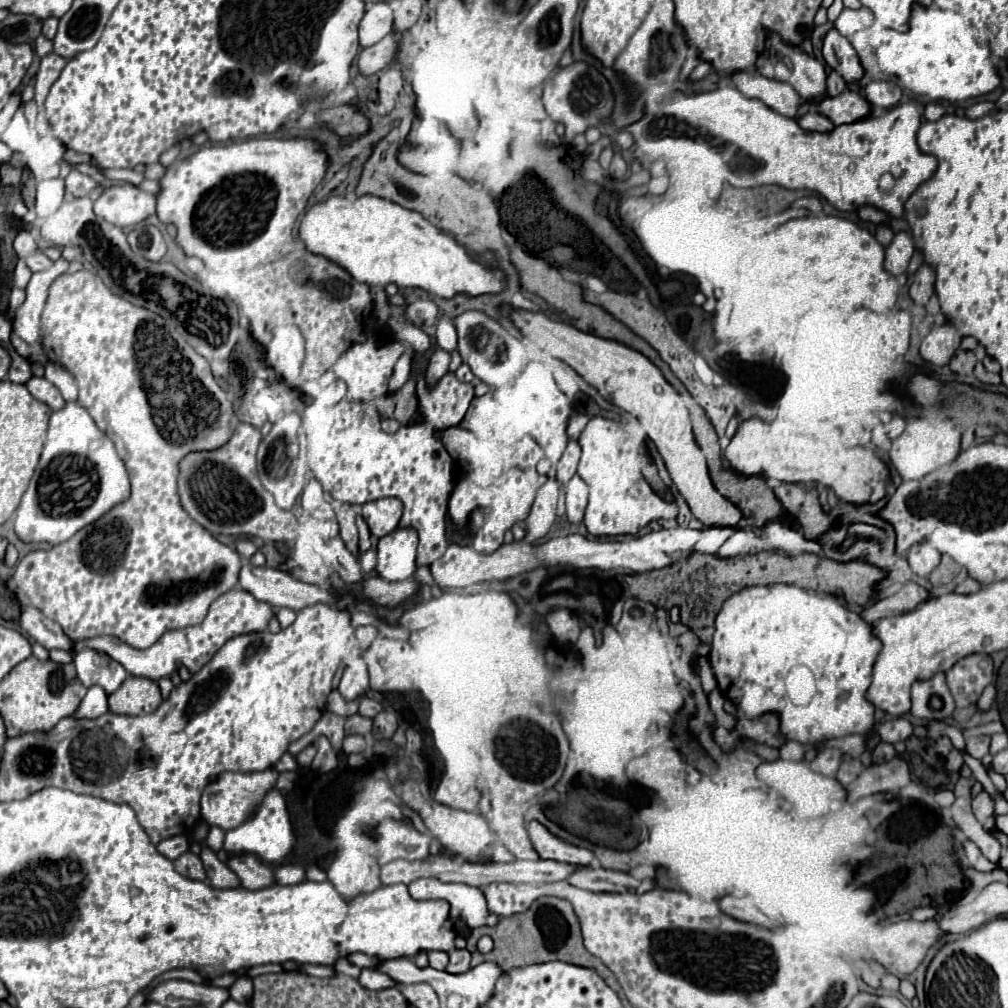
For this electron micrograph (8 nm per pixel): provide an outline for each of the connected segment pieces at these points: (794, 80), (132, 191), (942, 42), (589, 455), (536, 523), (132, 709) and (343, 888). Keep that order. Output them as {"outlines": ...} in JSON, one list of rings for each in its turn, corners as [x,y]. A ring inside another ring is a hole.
{"outlines":[[[[768,34],[768,38],[766,38],[766,50],[758,56],[756,68],[758,68],[758,74],[762,74],[762,76],[766,76],[766,78],[792,84],[792,88],[794,88],[794,90],[800,94],[800,98],[806,100],[806,102],[818,104],[818,98],[826,98],[826,92],[828,92],[828,90],[826,90],[826,70],[824,70],[824,66],[822,66],[816,58],[808,56],[802,48],[798,48],[798,46],[788,46],[788,44],[782,42],[782,38],[776,36],[776,34]]],[[[134,184],[104,188],[94,202],[94,214],[120,228],[136,226],[154,214],[154,194],[148,194]]],[[[914,6],[908,32],[878,30],[878,32],[870,34],[870,44],[874,46],[874,54],[878,58],[878,66],[882,72],[898,76],[908,90],[922,94],[922,96],[928,96],[930,100],[964,102],[968,98],[984,96],[1000,86],[1000,74],[998,74],[998,68],[990,60],[988,44],[980,38],[980,32],[972,26],[972,22],[966,20],[958,12]]],[[[602,416],[592,418],[582,430],[578,442],[582,446],[578,474],[590,488],[584,524],[592,536],[634,536],[652,520],[676,518],[678,508],[662,500],[644,480],[630,438],[618,420],[608,420]]],[[[548,478],[548,482],[538,488],[530,516],[524,522],[526,530],[528,530],[524,536],[524,542],[534,542],[534,540],[546,536],[546,532],[550,530],[550,526],[556,518],[558,496],[560,496],[560,484],[556,478]]],[[[128,676],[122,686],[108,696],[110,712],[126,716],[144,716],[154,712],[162,702],[160,688],[154,680]]],[[[346,850],[336,856],[328,868],[328,880],[346,898],[354,898],[362,892],[372,892],[380,886],[380,866],[376,858],[366,850]]]]}

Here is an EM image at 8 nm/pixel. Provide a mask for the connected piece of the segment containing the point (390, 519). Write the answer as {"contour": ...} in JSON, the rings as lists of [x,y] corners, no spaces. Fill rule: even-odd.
{"contour":[[[380,498],[362,506],[362,516],[374,536],[390,534],[402,516],[402,502],[398,498]]]}

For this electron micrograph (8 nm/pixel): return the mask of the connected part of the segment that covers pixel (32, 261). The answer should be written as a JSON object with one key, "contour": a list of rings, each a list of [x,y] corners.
{"contour":[[[36,252],[36,254],[32,254],[32,256],[26,258],[26,266],[28,266],[32,272],[46,270],[50,264],[52,264],[52,260],[48,260],[42,252]]]}

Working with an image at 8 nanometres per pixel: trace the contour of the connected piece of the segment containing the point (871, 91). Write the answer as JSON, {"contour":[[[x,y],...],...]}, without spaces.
{"contour":[[[870,82],[864,88],[864,94],[872,106],[884,110],[890,110],[890,106],[896,106],[902,98],[902,90],[894,82]]]}

